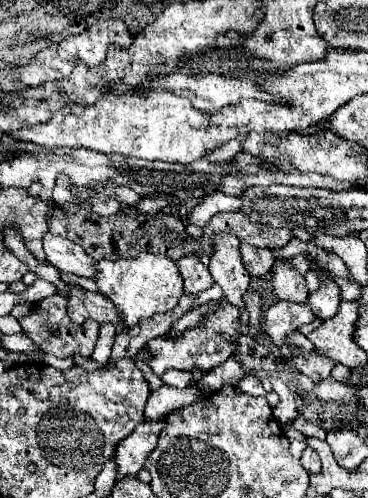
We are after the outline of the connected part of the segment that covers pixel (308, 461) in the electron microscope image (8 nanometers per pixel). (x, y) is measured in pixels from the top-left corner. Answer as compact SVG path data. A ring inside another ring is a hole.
M311 446L305 448L303 458L301 458L301 464L305 466L305 470L307 470L309 474L317 474L317 472L321 472L321 458L319 458L319 454L317 454Z

